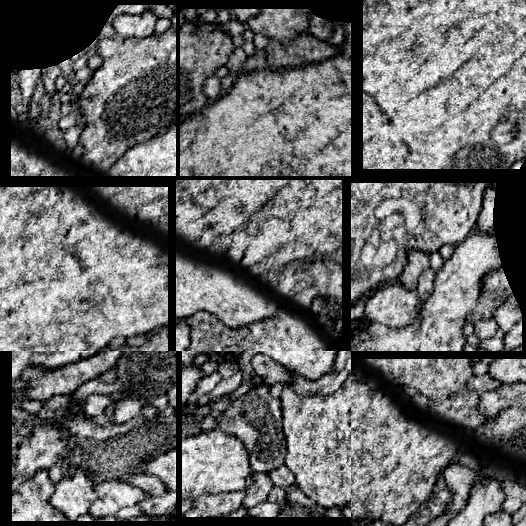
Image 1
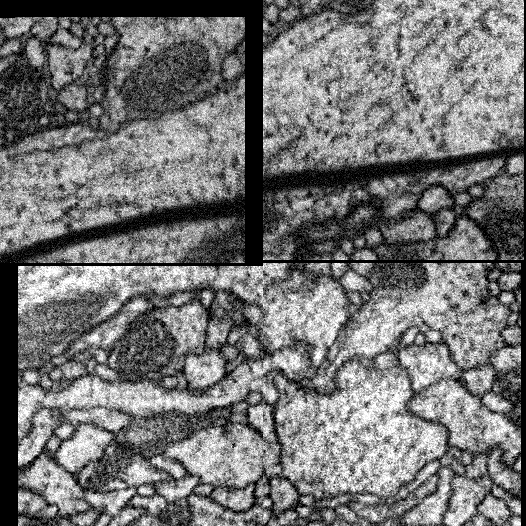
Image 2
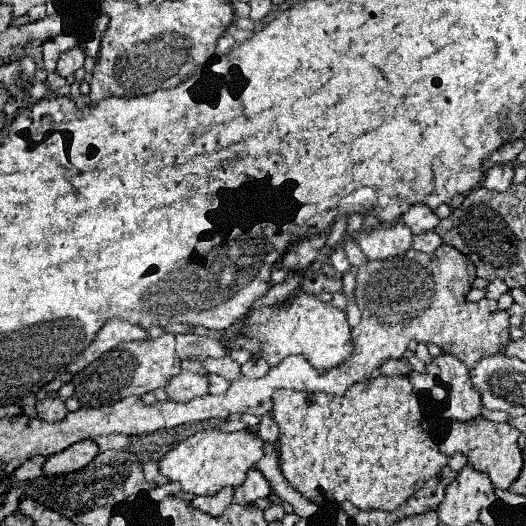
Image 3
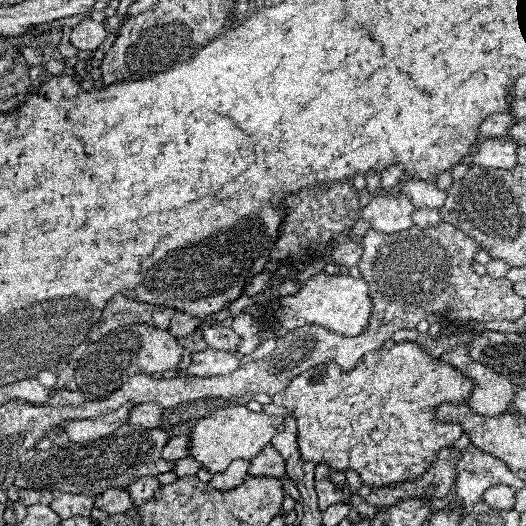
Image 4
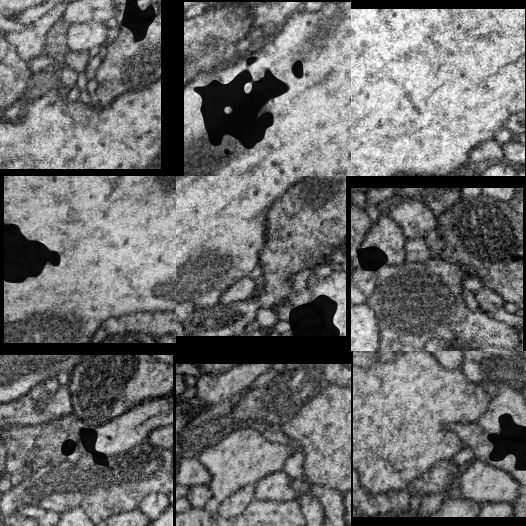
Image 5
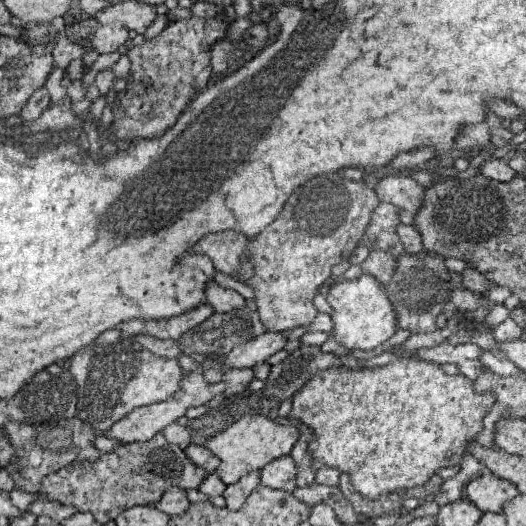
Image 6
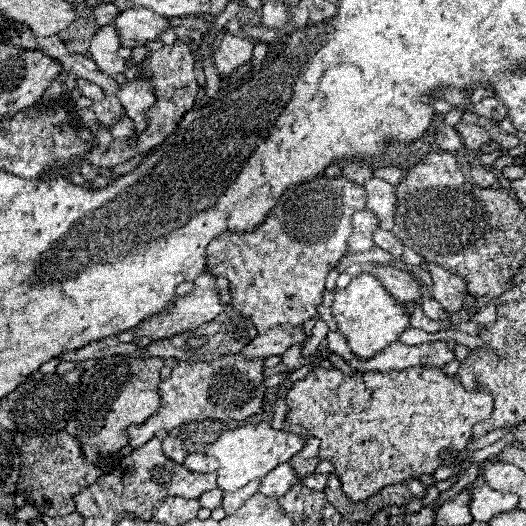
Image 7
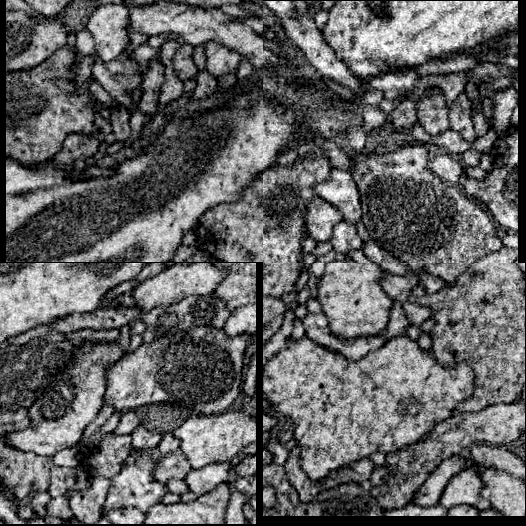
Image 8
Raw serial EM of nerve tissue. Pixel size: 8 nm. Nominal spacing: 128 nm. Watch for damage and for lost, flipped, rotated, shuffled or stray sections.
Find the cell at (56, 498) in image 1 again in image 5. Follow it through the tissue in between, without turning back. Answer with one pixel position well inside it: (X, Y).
(131, 429)

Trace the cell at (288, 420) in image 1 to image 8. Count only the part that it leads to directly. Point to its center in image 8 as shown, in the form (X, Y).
(343, 411)

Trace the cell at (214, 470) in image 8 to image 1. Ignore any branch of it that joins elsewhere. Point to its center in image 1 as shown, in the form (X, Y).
(205, 507)

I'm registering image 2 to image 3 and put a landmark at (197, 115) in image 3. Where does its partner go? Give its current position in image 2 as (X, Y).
(203, 144)

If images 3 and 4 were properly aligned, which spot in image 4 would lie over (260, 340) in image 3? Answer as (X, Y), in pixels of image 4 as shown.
(269, 318)

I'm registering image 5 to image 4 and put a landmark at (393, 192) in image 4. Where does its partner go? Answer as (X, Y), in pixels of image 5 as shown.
(397, 224)

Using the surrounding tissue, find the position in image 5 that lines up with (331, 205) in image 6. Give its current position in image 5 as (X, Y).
(326, 189)

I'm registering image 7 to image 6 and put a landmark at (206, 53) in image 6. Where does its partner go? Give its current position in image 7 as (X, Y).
(195, 62)

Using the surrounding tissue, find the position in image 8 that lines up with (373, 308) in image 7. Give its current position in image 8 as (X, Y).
(346, 291)

